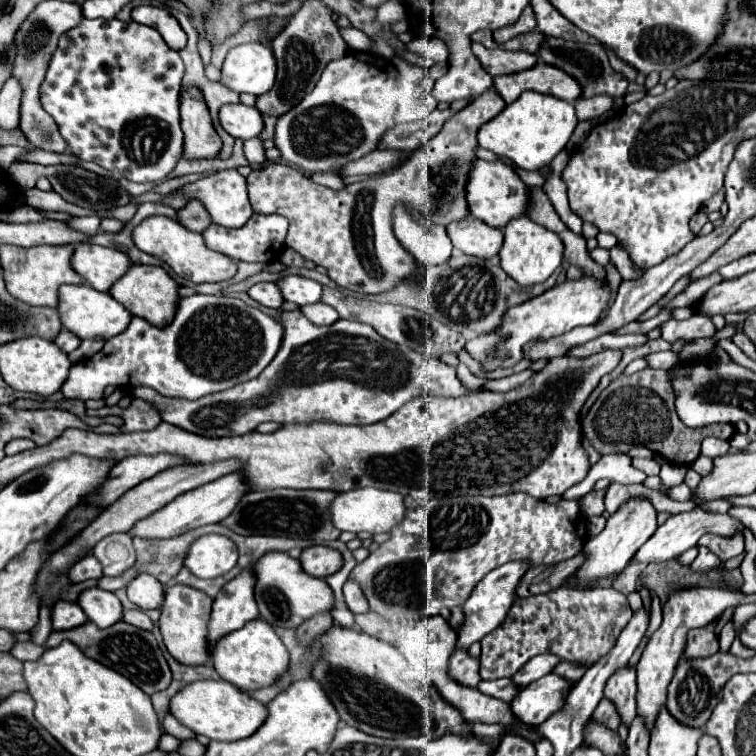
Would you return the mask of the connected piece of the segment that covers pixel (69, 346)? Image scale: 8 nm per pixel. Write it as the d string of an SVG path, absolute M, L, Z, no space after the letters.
M61 329L59 335L55 337L55 345L59 345L65 353L75 351L75 349L79 347L79 343L81 343L81 341L79 341L71 331L67 331L67 329Z

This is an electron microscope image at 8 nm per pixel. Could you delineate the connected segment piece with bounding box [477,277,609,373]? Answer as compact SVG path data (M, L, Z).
M581 277L575 281L563 281L545 291L543 295L531 297L525 303L513 305L503 313L501 325L495 329L495 333L501 337L493 345L493 349L487 353L483 361L477 361L479 367L485 373L491 373L501 367L513 367L523 359L523 347L531 341L547 341L553 337L559 337L579 325L593 325L603 311L603 307L609 301L609 287L607 281L599 283L591 277Z

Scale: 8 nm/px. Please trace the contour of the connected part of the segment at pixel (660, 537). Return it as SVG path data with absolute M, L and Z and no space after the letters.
M695 507L693 511L689 513L679 513L679 515L671 515L653 535L647 543L641 545L641 549L633 555L633 559L629 561L631 563L661 563L661 561L669 561L669 559L675 559L679 557L683 551L691 549L697 545L699 537L705 535L705 533L717 533L717 535L733 535L737 531L743 531L743 525L729 517L729 515L711 515L711 513L705 513L701 507Z

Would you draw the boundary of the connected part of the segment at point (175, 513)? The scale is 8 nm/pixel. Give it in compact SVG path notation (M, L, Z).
M235 473L223 475L211 483L205 483L193 491L187 491L187 493L175 497L173 501L169 501L159 511L147 515L145 519L139 519L131 527L129 535L131 537L143 537L143 539L171 539L171 537L177 537L185 531L189 531L189 529L209 525L209 523L219 523L221 519L225 519L233 511L233 507L237 505L237 501L245 493L247 493L247 489L245 489L239 475L235 475Z

